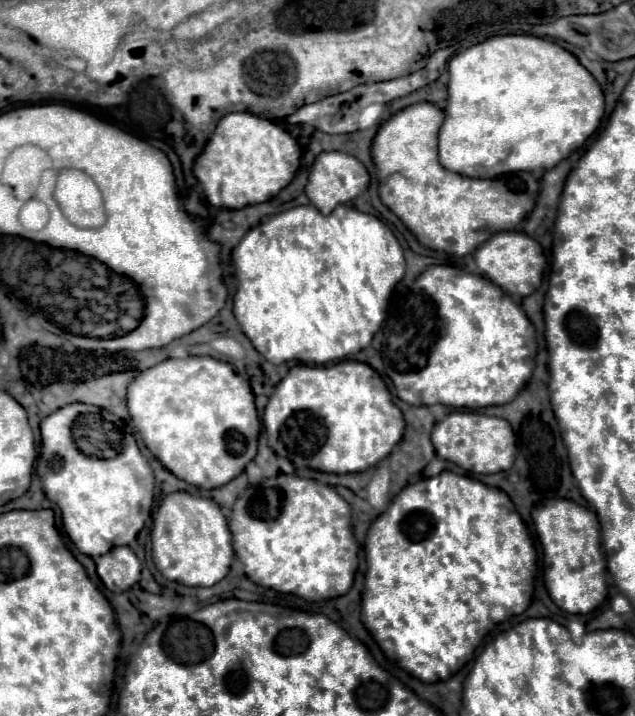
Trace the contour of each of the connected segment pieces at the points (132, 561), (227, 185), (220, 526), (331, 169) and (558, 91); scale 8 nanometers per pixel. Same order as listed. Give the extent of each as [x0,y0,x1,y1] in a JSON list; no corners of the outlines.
[[97,547,141,593],[193,113,299,209],[151,491,233,587],[305,151,369,213],[439,35,605,179]]

